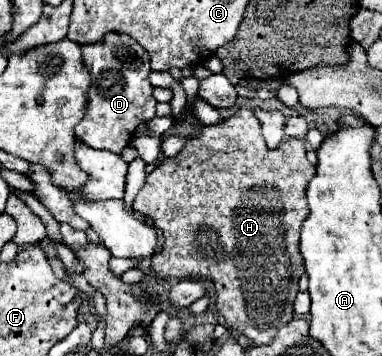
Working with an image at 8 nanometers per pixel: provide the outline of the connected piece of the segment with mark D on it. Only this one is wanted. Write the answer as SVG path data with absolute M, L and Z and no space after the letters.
M107 34L99 44L83 46L83 62L91 74L89 110L75 126L75 136L97 150L111 150L121 154L131 132L141 120L155 118L157 100L149 82L149 54L141 44L127 34Z

